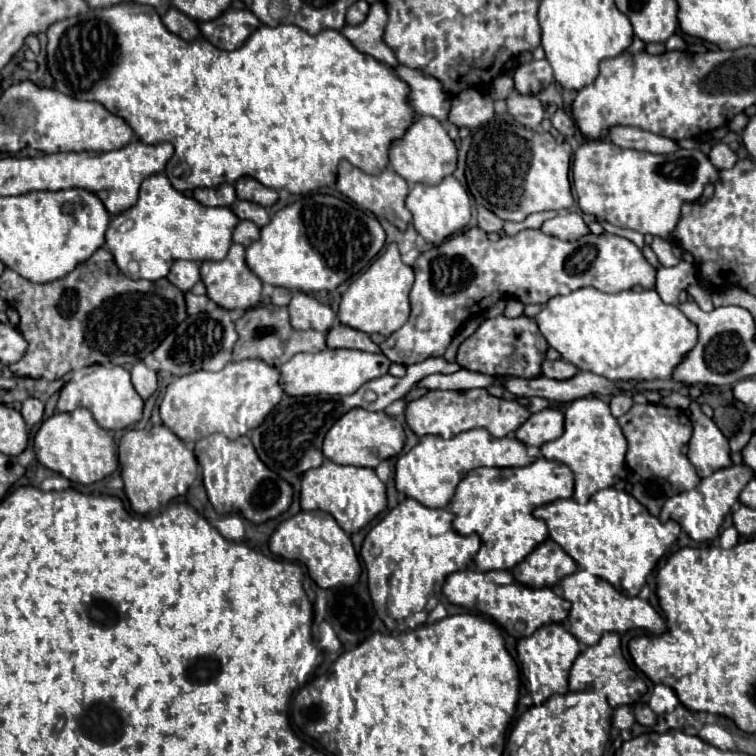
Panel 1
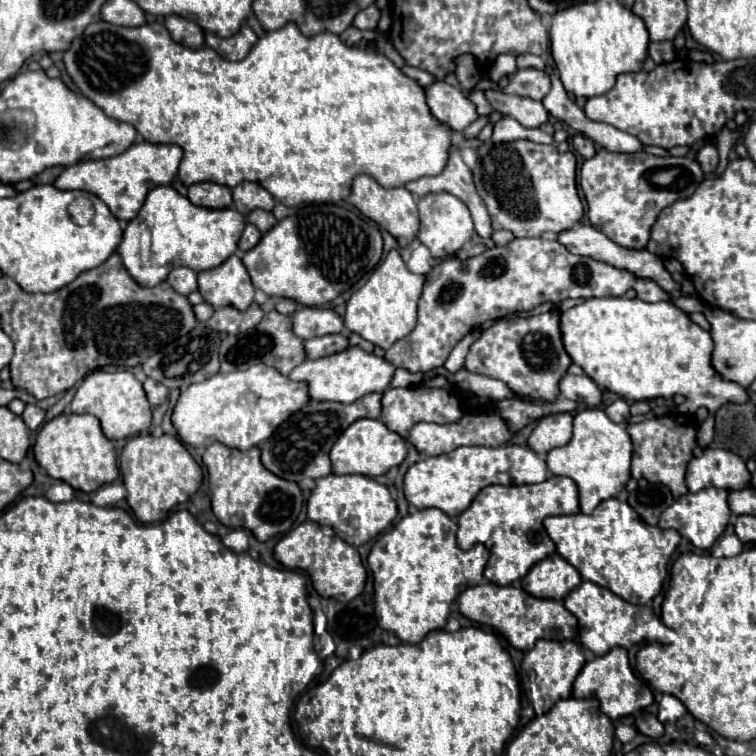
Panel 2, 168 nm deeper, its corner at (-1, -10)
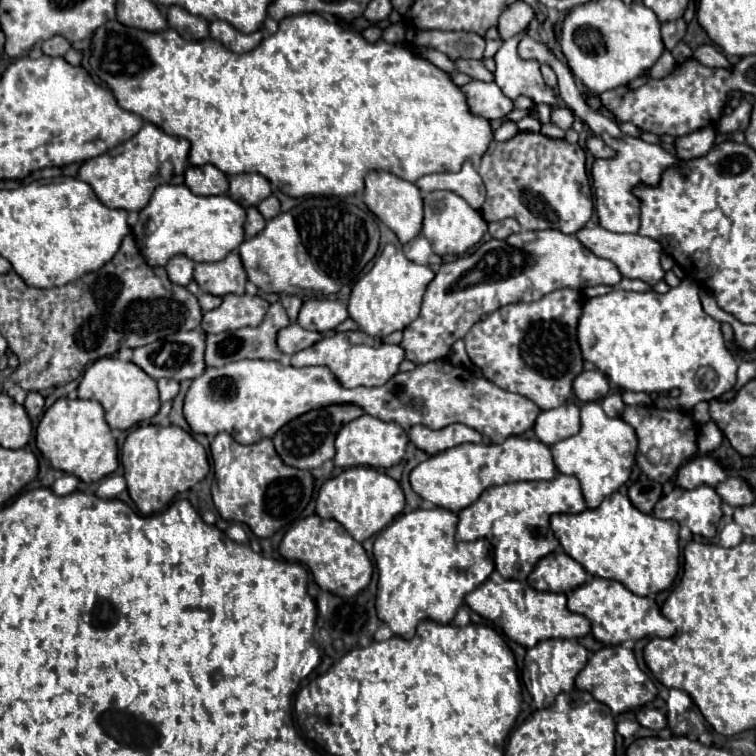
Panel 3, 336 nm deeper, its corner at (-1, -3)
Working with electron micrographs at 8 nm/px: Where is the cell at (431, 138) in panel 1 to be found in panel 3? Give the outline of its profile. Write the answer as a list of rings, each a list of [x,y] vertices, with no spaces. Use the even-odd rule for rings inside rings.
[[[466,161],[458,173],[424,175],[416,181],[416,187],[422,193],[430,193],[430,191],[436,191],[436,189],[454,191],[476,211],[482,207],[484,195],[486,195],[484,187],[482,187],[482,177],[478,175],[478,171],[474,169],[474,165],[470,161]]]

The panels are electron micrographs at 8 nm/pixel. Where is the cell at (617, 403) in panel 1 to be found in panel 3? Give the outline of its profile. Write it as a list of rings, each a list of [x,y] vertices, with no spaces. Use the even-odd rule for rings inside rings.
[[[610,393],[602,399],[602,409],[606,411],[608,417],[620,417],[622,411],[624,411],[624,401],[620,397],[620,393]]]

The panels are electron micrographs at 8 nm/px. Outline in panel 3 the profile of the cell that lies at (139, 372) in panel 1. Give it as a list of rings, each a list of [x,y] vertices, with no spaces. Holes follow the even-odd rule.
[[[158,379],[158,391],[160,391],[160,399],[162,401],[170,401],[176,397],[178,393],[178,381],[172,381],[172,379]]]

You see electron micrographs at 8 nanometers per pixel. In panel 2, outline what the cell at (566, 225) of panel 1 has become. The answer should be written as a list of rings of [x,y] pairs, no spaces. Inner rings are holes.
[[[576,224],[574,228],[570,230],[564,230],[558,234],[558,242],[564,244],[572,254],[578,254],[578,256],[588,256],[588,258],[594,258],[598,262],[606,262],[614,268],[620,268],[620,270],[628,270],[630,274],[634,274],[636,278],[646,278],[646,280],[652,280],[656,282],[662,290],[666,290],[668,294],[674,291],[680,291],[681,285],[676,284],[670,274],[666,272],[664,264],[656,254],[648,252],[648,250],[636,250],[636,248],[624,248],[616,242],[612,242],[606,234],[602,234],[598,228],[590,226],[590,224]]]

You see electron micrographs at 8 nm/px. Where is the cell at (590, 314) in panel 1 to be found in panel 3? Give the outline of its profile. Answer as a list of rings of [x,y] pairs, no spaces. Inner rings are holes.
[[[685,278],[679,285],[673,288],[677,291],[675,295],[671,292],[660,295],[656,291],[634,293],[614,287],[602,297],[586,299],[582,305],[582,315],[578,319],[578,345],[584,361],[592,361],[596,369],[602,371],[618,387],[642,393],[680,389],[680,405],[688,411],[700,401],[720,399],[726,391],[732,391],[736,385],[738,363],[724,343],[720,323],[702,311],[699,284]]]

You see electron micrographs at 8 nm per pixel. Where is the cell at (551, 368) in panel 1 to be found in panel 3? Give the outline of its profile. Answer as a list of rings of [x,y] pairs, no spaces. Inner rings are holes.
[[[594,369],[594,371],[582,371],[574,379],[572,389],[580,401],[600,401],[608,395],[610,385],[608,385],[606,375],[602,375],[598,369]]]

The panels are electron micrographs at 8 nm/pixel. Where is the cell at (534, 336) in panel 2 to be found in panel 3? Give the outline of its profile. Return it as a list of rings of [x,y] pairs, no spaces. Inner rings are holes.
[[[558,289],[550,295],[544,295],[532,303],[514,303],[500,307],[490,313],[484,321],[474,323],[474,327],[464,337],[466,353],[476,367],[482,369],[484,377],[496,383],[498,387],[520,393],[534,401],[542,411],[560,407],[572,395],[572,381],[582,371],[582,355],[576,341],[576,323],[582,311],[582,295],[578,289]]]

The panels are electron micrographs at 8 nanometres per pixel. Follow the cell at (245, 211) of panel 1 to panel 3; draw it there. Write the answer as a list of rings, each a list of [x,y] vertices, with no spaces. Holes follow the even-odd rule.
[[[270,195],[268,199],[264,199],[260,205],[258,205],[258,211],[264,215],[264,219],[272,219],[274,215],[280,213],[280,203],[274,195]]]

